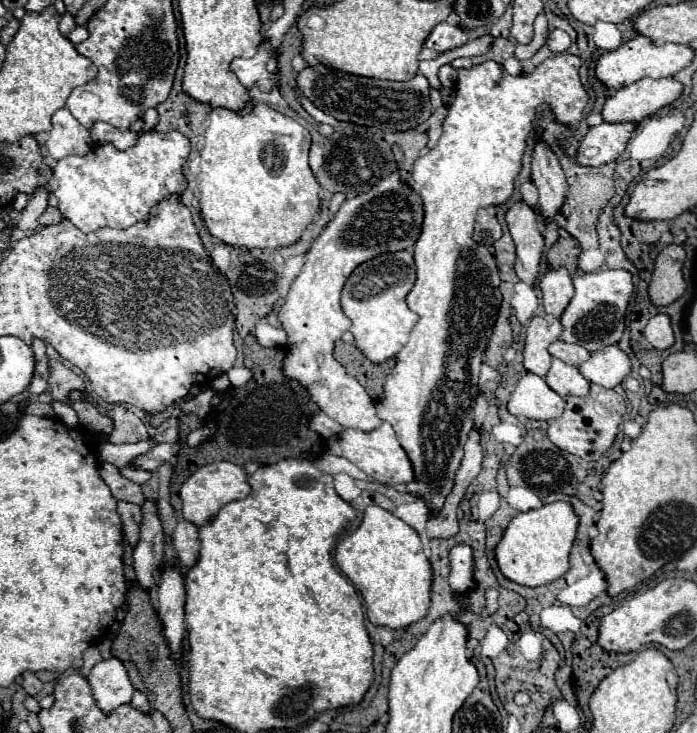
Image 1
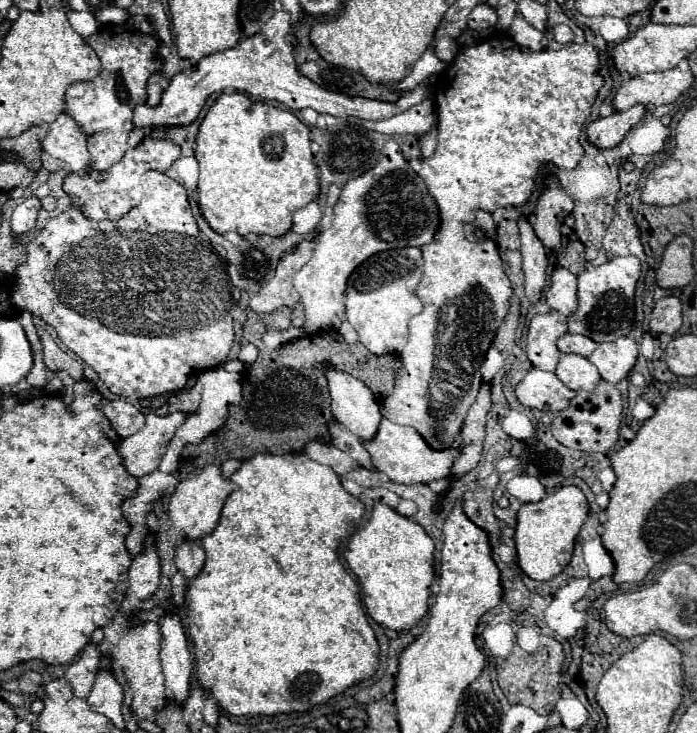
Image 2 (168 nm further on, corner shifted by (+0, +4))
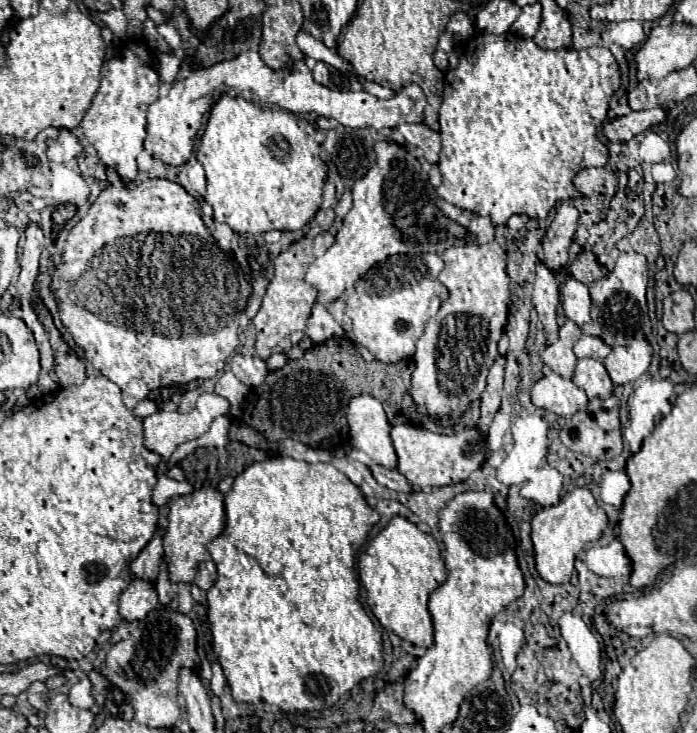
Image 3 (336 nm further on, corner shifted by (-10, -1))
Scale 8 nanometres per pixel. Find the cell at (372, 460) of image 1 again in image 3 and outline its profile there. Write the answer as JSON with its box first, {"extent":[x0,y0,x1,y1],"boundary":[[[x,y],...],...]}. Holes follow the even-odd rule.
{"extent":[391,424,487,488],"boundary":[[[399,424],[391,430],[393,446],[397,452],[397,470],[407,476],[407,480],[415,488],[429,488],[429,486],[447,486],[457,484],[469,478],[471,472],[481,468],[487,454],[487,440],[479,434],[477,428],[465,428],[457,434],[439,434],[427,428]]]}

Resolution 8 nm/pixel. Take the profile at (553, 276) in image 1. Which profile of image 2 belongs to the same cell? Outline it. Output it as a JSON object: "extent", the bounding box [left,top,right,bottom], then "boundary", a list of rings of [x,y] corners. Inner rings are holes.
{"extent":[545,267,577,315],"boundary":[[[555,267],[551,275],[551,285],[547,287],[547,293],[545,293],[547,305],[563,315],[569,315],[577,305],[575,291],[577,291],[575,275],[565,267]]]}

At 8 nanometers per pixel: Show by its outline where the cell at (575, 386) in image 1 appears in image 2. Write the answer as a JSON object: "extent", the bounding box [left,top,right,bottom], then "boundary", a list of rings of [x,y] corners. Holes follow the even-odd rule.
{"extent":[555,355,599,391],"boundary":[[[561,355],[555,375],[561,379],[561,383],[573,391],[583,389],[583,391],[593,391],[593,387],[599,381],[599,373],[595,365],[581,355]]]}

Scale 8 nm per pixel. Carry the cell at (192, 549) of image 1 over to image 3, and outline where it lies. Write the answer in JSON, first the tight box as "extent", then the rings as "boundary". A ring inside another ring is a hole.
{"extent":[195,560,217,590],"boundary":[[[209,560],[209,562],[201,562],[199,564],[199,570],[197,570],[197,576],[195,576],[195,584],[201,588],[201,590],[209,590],[213,586],[217,578],[217,568],[215,564]]]}

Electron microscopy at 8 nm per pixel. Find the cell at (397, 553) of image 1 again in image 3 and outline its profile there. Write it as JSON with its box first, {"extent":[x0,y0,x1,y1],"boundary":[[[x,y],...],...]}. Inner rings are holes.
{"extent":[357,516,447,648],"boundary":[[[395,516],[359,554],[357,568],[359,580],[367,590],[367,604],[377,620],[401,640],[429,648],[433,644],[433,622],[427,610],[427,600],[429,594],[447,578],[447,568],[435,538],[421,532],[407,518]]]}

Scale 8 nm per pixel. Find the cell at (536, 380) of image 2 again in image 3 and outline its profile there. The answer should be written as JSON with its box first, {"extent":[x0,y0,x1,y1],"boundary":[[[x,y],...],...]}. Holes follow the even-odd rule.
{"extent":[531,372,587,416],"boundary":[[[547,372],[539,382],[535,382],[531,400],[535,406],[555,412],[557,416],[573,416],[575,412],[587,408],[585,392],[555,372]]]}

